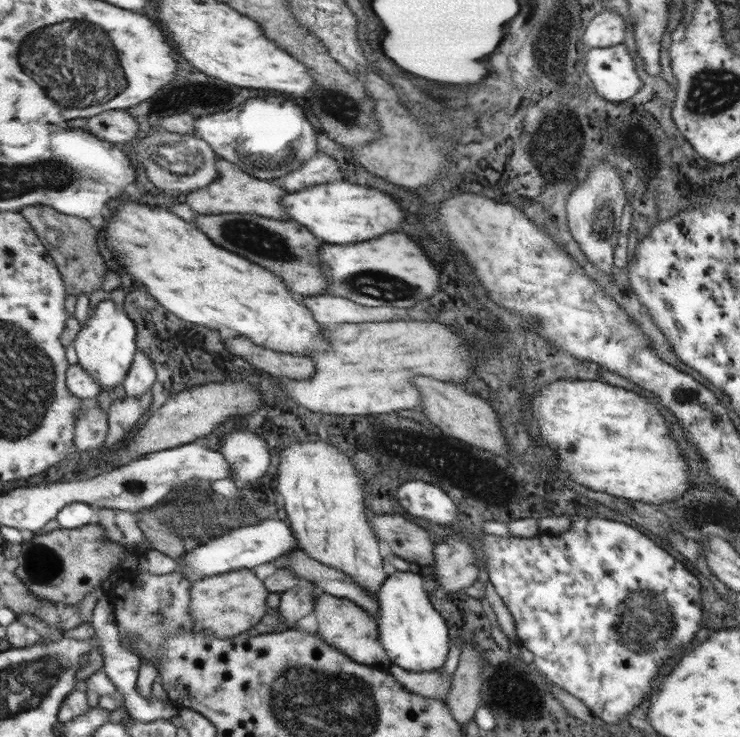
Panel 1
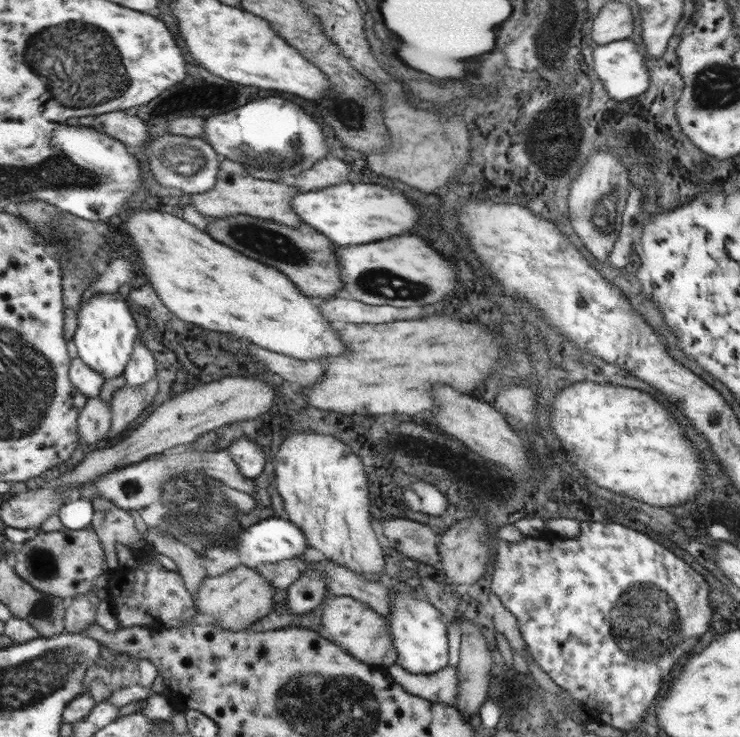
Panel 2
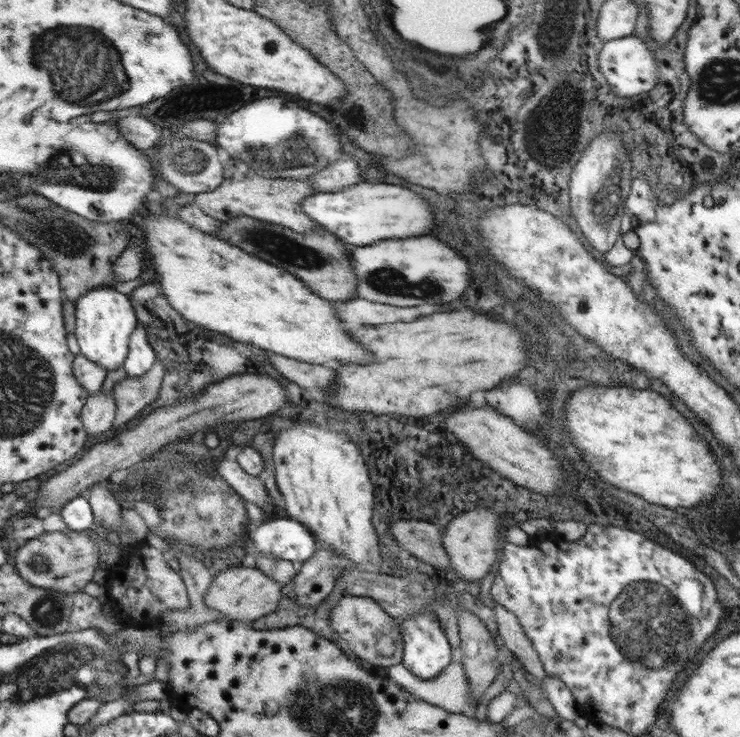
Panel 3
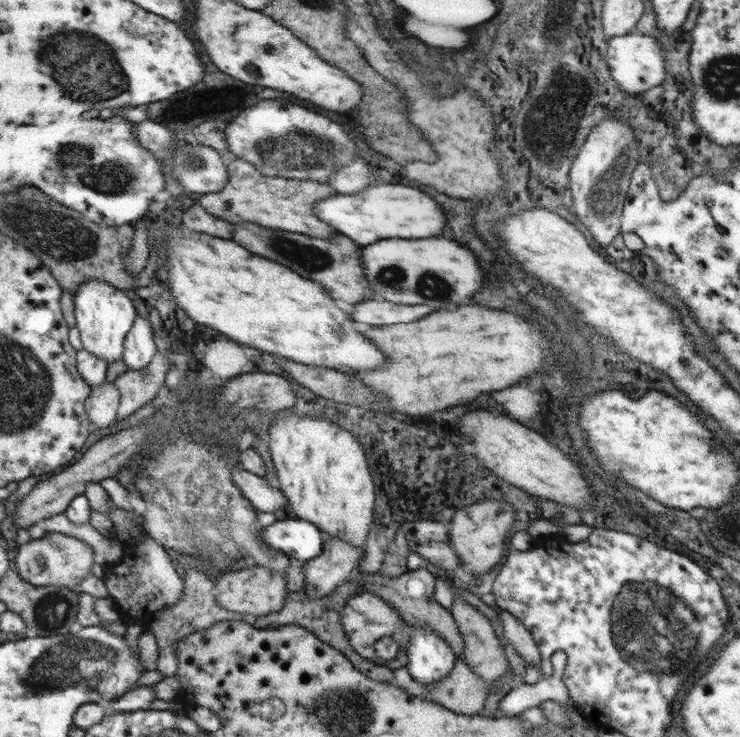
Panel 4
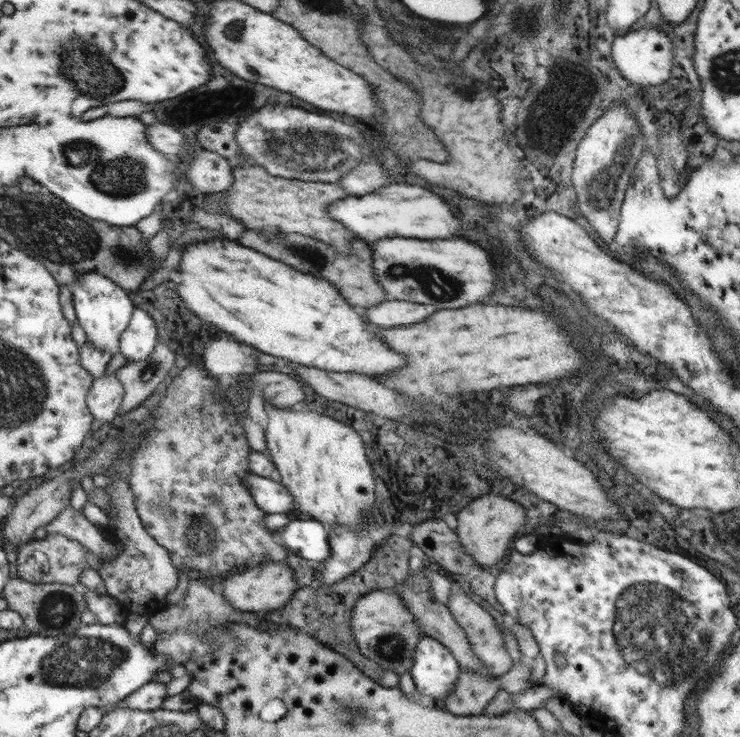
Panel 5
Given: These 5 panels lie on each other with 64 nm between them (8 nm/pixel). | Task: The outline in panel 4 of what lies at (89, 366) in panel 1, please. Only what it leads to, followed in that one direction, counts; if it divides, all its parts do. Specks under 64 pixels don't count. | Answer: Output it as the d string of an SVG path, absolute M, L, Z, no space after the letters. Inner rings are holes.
M87 281L79 286L74 296L76 304L77 327L79 328L83 349L107 360L107 364L123 361L125 356L125 339L133 328L137 310L130 292L121 290L105 281Z

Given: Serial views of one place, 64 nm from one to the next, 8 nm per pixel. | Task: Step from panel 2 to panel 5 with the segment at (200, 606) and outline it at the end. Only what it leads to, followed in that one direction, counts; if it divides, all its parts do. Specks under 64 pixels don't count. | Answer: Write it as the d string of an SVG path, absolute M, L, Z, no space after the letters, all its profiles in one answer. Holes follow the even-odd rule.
M269 561L258 566L250 565L245 571L225 578L219 589L222 592L221 595L229 600L228 604L233 608L238 608L243 612L256 613L259 610L269 612L281 608L290 600L298 586L293 578L293 571L287 563Z

